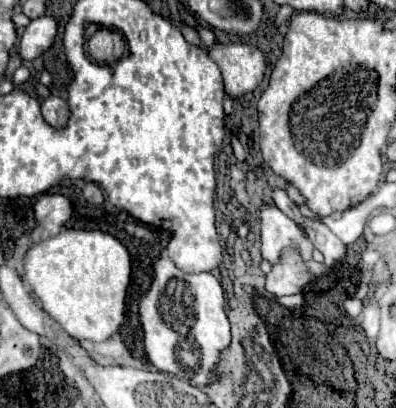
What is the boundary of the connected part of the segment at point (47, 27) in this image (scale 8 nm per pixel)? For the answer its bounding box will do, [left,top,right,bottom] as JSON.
[18,16,56,60]

